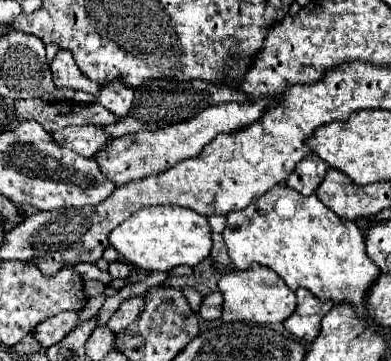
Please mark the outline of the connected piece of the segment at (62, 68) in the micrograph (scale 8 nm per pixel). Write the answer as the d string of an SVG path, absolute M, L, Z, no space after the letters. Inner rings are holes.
M59 50L51 62L51 70L53 70L53 80L57 88L75 88L75 90L92 94L94 97L97 96L99 84L93 84L91 80L87 80L87 76L83 76L71 52Z

